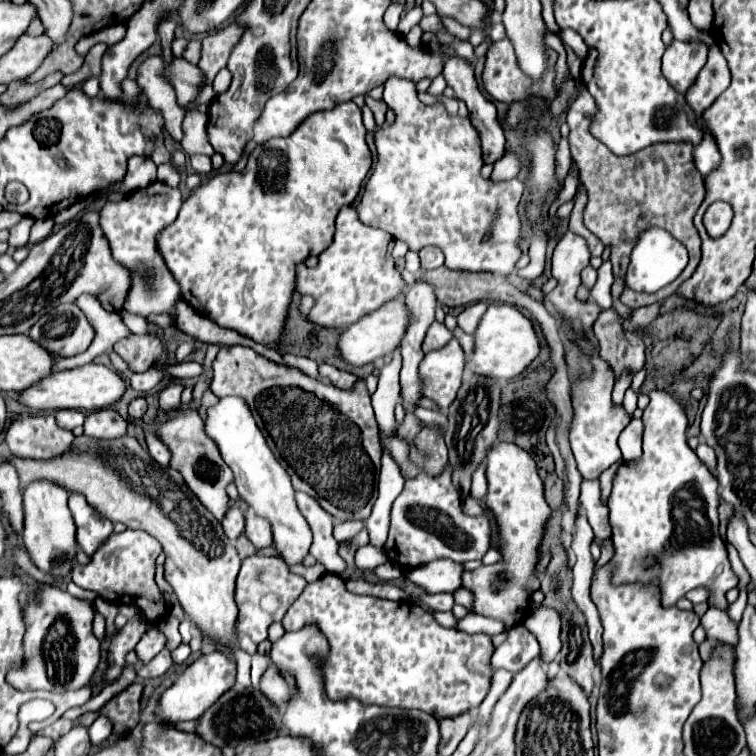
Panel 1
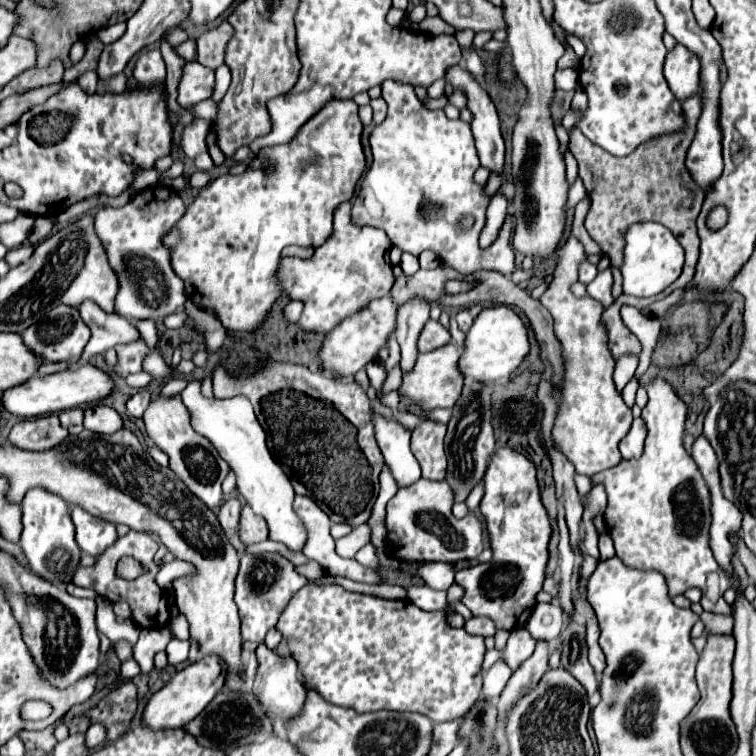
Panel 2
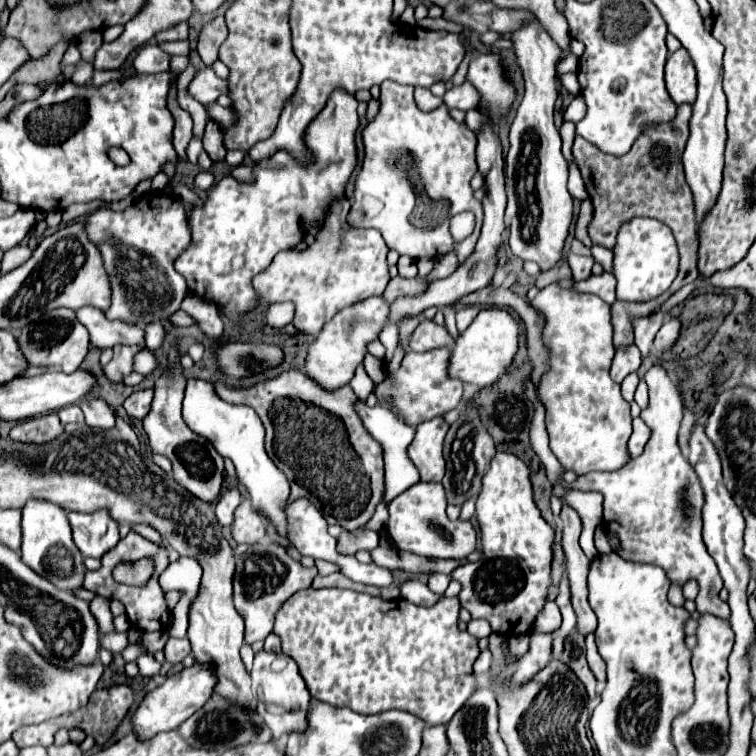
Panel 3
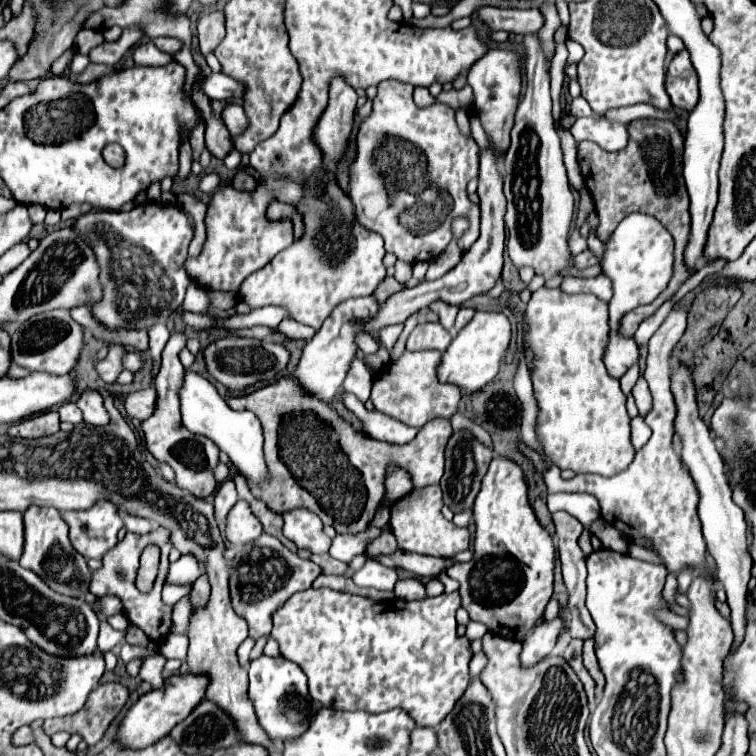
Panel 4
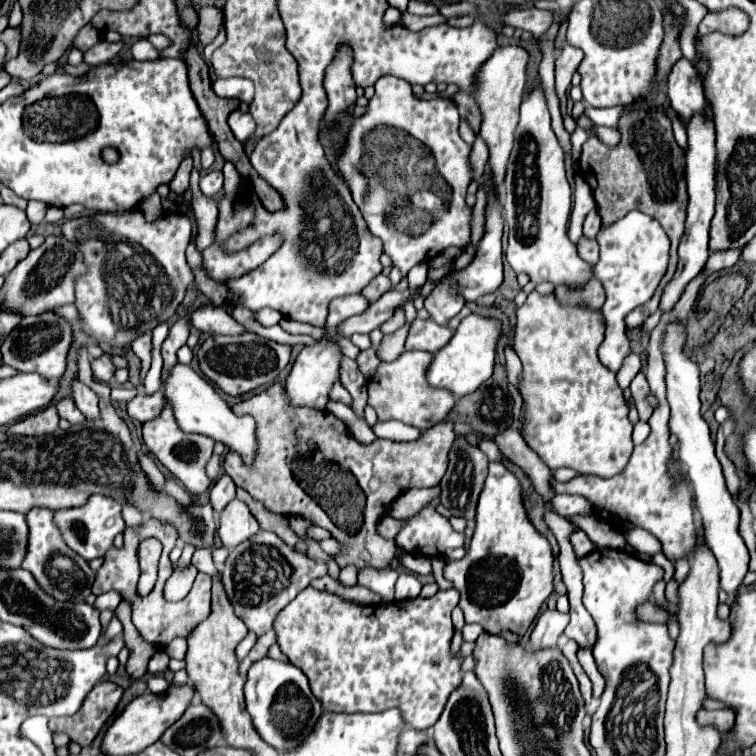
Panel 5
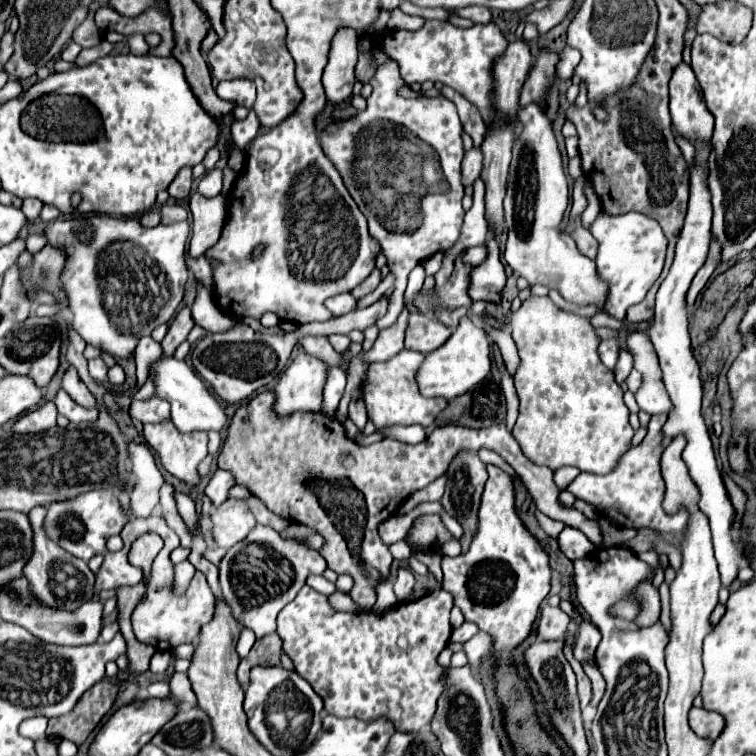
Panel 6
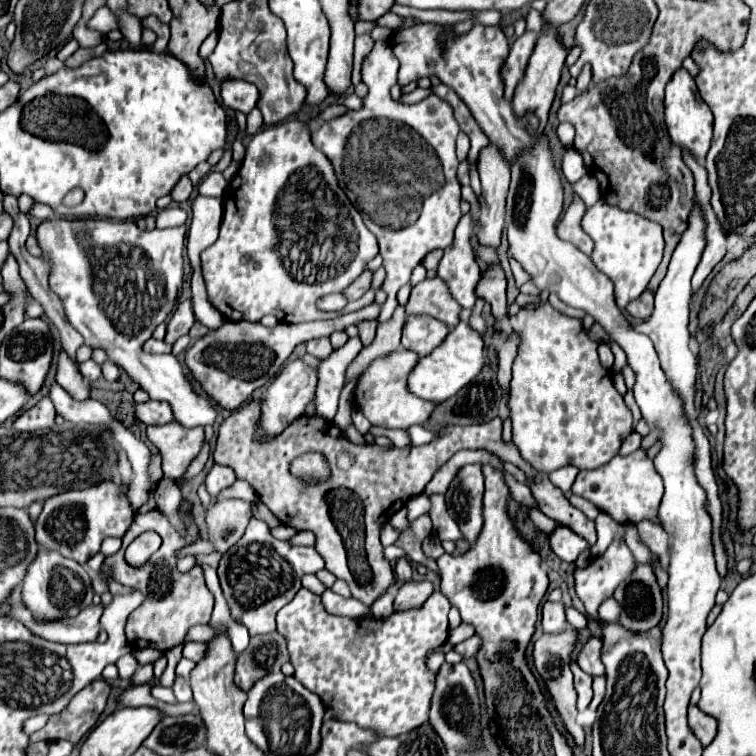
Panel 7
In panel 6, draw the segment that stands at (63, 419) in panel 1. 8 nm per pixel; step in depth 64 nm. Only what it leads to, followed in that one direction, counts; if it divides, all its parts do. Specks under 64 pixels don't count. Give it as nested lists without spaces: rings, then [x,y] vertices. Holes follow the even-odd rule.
[[[60,390],[56,394],[56,400],[54,400],[56,408],[58,408],[58,414],[66,416],[70,422],[92,422],[96,420],[98,416],[98,410],[86,410],[86,408],[80,408],[64,390]]]

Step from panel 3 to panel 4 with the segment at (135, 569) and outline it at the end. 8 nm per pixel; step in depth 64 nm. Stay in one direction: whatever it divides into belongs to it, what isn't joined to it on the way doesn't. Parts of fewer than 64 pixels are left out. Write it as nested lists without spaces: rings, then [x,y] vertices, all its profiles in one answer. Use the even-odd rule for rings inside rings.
[[[148,546],[140,558],[140,568],[136,576],[136,588],[140,588],[142,592],[148,592],[152,588],[152,582],[158,572],[158,560],[160,560],[158,548]]]

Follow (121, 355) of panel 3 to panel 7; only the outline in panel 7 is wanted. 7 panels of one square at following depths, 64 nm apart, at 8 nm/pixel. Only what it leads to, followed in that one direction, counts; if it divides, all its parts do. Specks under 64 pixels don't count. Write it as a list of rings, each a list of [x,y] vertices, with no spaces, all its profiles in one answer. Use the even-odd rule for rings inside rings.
[[[94,360],[82,362],[82,364],[80,364],[80,372],[82,372],[82,376],[88,378],[88,380],[98,380],[98,378],[102,376],[102,368],[100,368],[100,364],[96,364]]]

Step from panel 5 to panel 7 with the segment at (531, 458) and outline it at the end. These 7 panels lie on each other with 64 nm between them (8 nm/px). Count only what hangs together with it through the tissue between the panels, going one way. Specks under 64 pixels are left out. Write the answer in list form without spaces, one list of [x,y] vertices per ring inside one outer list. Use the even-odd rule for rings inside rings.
[[[248,402],[246,406],[232,412],[220,426],[218,442],[214,450],[214,462],[228,466],[236,472],[236,478],[250,482],[250,486],[256,490],[258,498],[274,510],[284,510],[286,516],[282,518],[284,524],[296,528],[296,530],[312,530],[316,534],[316,550],[324,558],[326,568],[334,576],[348,576],[352,598],[364,602],[370,606],[380,592],[388,590],[394,582],[394,572],[390,562],[384,558],[384,546],[380,544],[378,530],[382,524],[390,520],[394,512],[398,512],[408,498],[418,496],[426,484],[432,480],[432,476],[438,472],[442,464],[446,464],[458,450],[488,450],[496,454],[504,462],[512,462],[518,466],[530,480],[530,490],[536,500],[536,506],[540,512],[544,512],[548,518],[560,522],[566,528],[572,528],[576,534],[584,536],[588,544],[592,546],[596,542],[596,528],[594,522],[588,520],[580,510],[576,510],[562,494],[560,488],[556,488],[546,472],[540,472],[528,464],[514,444],[502,440],[502,420],[490,420],[488,424],[476,424],[476,426],[446,426],[436,432],[434,440],[424,446],[378,446],[372,444],[372,448],[362,448],[352,444],[348,438],[342,438],[342,432],[336,424],[330,424],[316,416],[298,416],[284,432],[278,436],[272,436],[268,440],[254,438],[254,428],[260,428],[260,404],[262,402]],[[306,452],[320,452],[324,454],[330,478],[326,482],[308,484],[290,474],[290,462]],[[350,498],[356,498],[356,504],[362,506],[364,512],[364,532],[366,532],[366,554],[368,564],[372,570],[372,576],[366,576],[370,582],[360,582],[348,568],[348,556],[346,548],[342,544],[342,536],[336,528],[336,516],[338,512],[346,512],[346,506]]]

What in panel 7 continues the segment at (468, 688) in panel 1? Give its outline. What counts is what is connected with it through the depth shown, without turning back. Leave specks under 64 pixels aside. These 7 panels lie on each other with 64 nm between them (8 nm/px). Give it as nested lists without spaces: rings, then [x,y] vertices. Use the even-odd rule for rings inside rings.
[[[300,588],[294,600],[278,612],[276,624],[278,632],[288,642],[296,680],[318,694],[336,720],[356,722],[362,728],[376,728],[382,736],[400,736],[428,722],[430,702],[436,690],[436,674],[426,666],[426,658],[448,640],[448,610],[450,600],[436,590],[420,608],[394,612],[388,618],[344,618],[326,612],[318,594]]]

